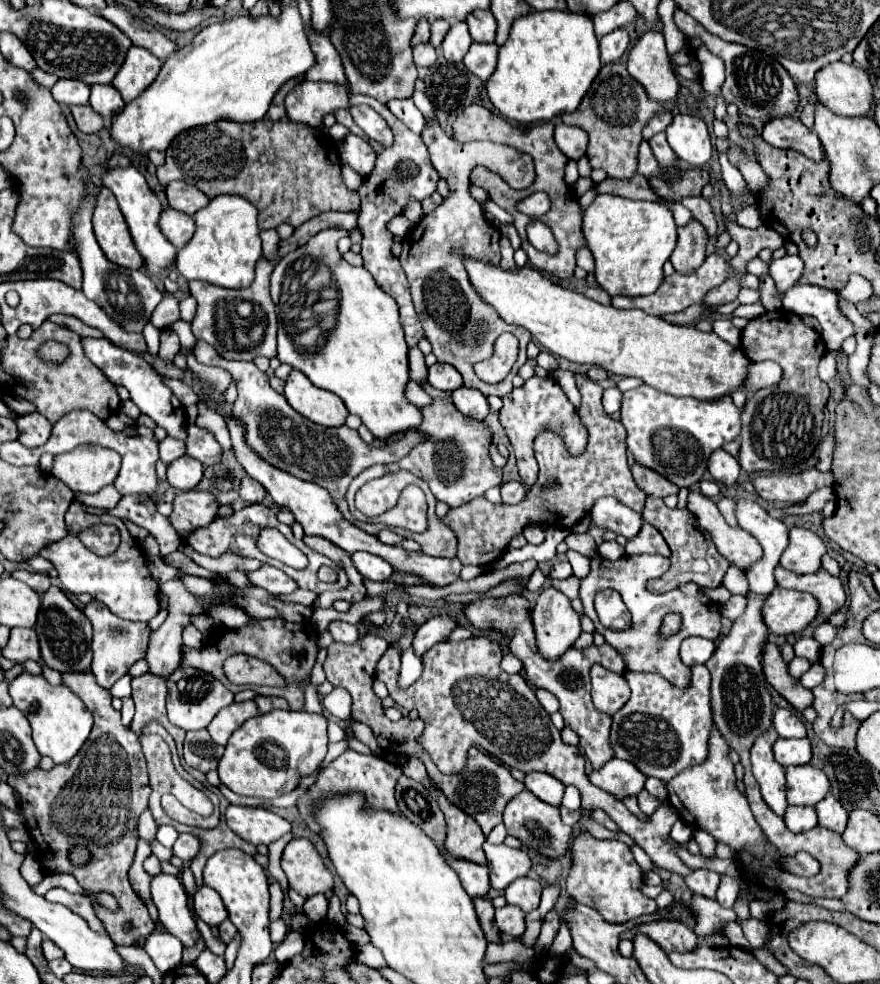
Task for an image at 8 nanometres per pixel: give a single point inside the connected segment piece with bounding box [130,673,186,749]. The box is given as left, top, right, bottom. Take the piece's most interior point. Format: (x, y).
(148, 691)

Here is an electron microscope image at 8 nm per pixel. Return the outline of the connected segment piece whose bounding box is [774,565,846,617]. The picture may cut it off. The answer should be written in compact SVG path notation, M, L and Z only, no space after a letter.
M778 565L774 575L776 575L776 583L784 589L798 589L798 591L812 593L820 603L820 613L826 617L836 613L846 603L846 593L842 589L840 579L830 575L826 569L820 569L812 575L796 575L784 571Z

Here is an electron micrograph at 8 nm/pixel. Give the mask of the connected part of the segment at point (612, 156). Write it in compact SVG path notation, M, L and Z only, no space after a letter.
M610 63L600 69L580 107L574 113L564 113L562 121L566 125L582 127L588 133L590 143L586 157L590 159L592 169L604 169L614 179L630 179L638 167L638 145L642 141L644 125L660 111L674 111L676 105L674 99L666 103L652 101L644 87L630 77L626 65Z

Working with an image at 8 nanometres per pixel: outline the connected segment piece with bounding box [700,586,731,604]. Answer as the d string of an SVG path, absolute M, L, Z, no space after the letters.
M720 586L716 589L706 589L704 587L700 587L700 590L719 604L724 604L731 597L731 593L724 586Z

